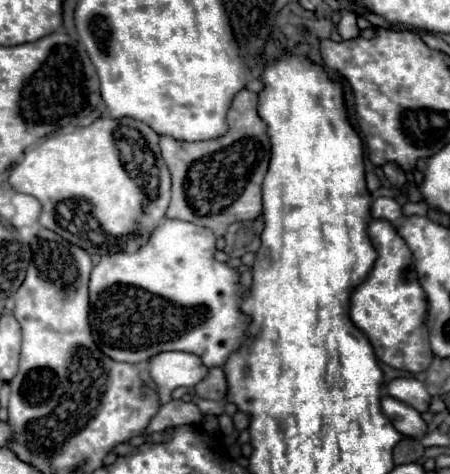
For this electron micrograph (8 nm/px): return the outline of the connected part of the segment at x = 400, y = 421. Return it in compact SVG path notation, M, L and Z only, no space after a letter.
M383 396L381 398L381 410L403 436L411 436L411 438L425 436L427 424L413 406L405 404L401 400L395 400L391 396Z

